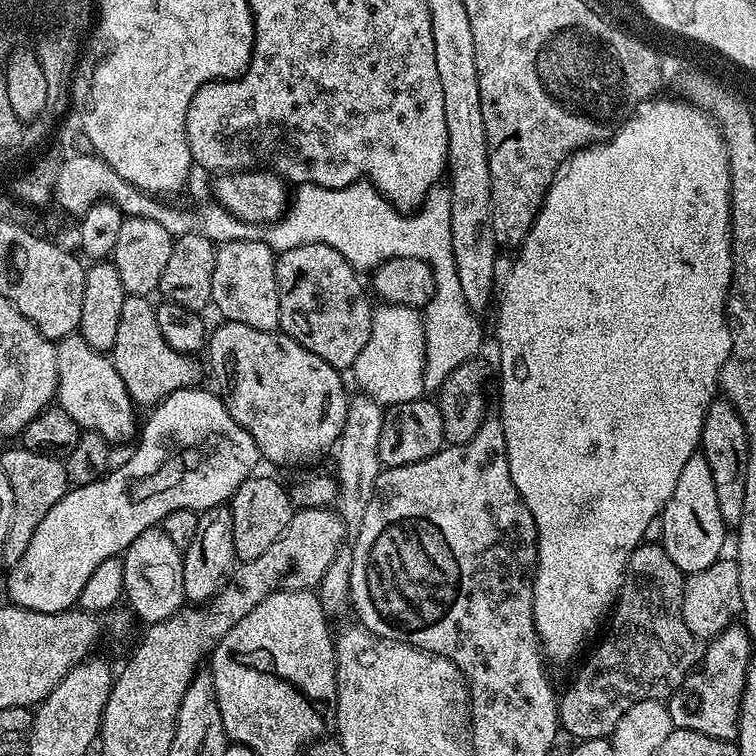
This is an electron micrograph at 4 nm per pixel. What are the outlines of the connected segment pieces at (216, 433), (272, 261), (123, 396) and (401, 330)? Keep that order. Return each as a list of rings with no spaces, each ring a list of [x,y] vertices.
[[[193,386],[191,388],[183,388],[174,394],[170,394],[159,404],[151,409],[152,412],[148,416],[148,421],[144,424],[144,429],[139,429],[140,445],[135,445],[133,457],[120,469],[109,471],[107,476],[103,476],[98,482],[90,482],[81,488],[69,487],[68,493],[61,498],[54,506],[54,510],[50,510],[50,514],[46,514],[46,518],[42,518],[42,522],[38,522],[38,530],[34,530],[34,538],[30,538],[30,546],[26,546],[26,554],[22,554],[22,558],[18,561],[18,566],[14,566],[8,573],[8,597],[11,603],[18,605],[26,610],[38,610],[39,612],[66,612],[75,605],[78,594],[82,594],[82,586],[86,586],[90,574],[94,574],[94,570],[101,562],[106,562],[106,558],[111,556],[120,556],[130,546],[130,542],[134,542],[134,538],[138,538],[138,534],[142,534],[146,530],[157,527],[166,518],[166,514],[174,514],[174,510],[186,510],[189,508],[192,512],[202,513],[208,508],[218,508],[227,505],[231,501],[232,496],[238,490],[238,486],[242,486],[242,482],[246,482],[249,476],[253,475],[256,463],[261,463],[262,457],[260,451],[256,449],[254,438],[250,438],[250,434],[246,434],[246,430],[242,430],[242,426],[238,426],[238,422],[234,422],[234,418],[230,418],[230,414],[226,410],[224,403],[220,401],[219,395],[215,391],[200,388],[201,386]]]
[[[235,240],[216,249],[212,304],[224,320],[275,332],[280,328],[280,295],[276,281],[277,253],[261,240]]]
[[[73,334],[70,336],[64,337],[63,340],[59,341],[56,344],[56,395],[55,399],[58,401],[59,407],[62,407],[66,410],[66,414],[70,414],[70,418],[74,418],[74,422],[80,424],[81,429],[97,432],[102,434],[110,442],[124,442],[128,440],[128,437],[133,437],[136,425],[133,424],[132,408],[134,409],[134,401],[131,396],[128,395],[126,386],[122,382],[122,378],[118,378],[118,370],[112,365],[111,359],[105,353],[94,350],[92,347],[87,344],[79,334]]]
[[[380,308],[372,315],[371,336],[352,367],[359,388],[381,407],[389,408],[419,399],[425,393],[424,370],[428,364],[425,346],[426,326],[421,313],[414,308]]]

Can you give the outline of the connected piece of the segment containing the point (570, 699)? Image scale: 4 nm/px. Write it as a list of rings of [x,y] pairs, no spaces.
[[[645,542],[633,550],[624,574],[624,584],[607,621],[608,633],[604,641],[589,654],[588,661],[577,670],[568,689],[559,693],[560,727],[565,733],[568,731],[576,736],[572,738],[577,741],[611,737],[614,726],[618,726],[618,718],[622,718],[630,706],[647,700],[667,701],[699,665],[702,659],[701,641],[692,633],[690,626],[686,626],[686,618],[682,618],[685,579],[685,573],[674,566],[670,554],[666,554],[663,543]]]

